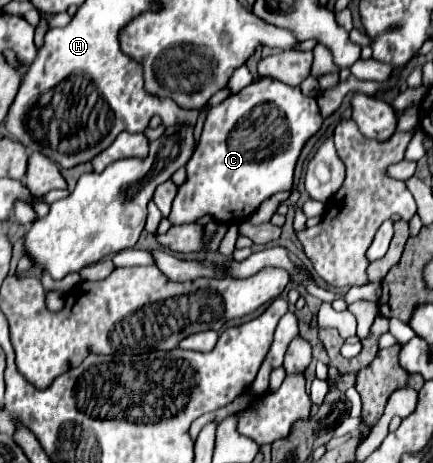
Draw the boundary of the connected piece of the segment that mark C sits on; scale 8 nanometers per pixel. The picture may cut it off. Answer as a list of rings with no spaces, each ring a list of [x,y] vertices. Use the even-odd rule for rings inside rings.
[[[272,77],[254,79],[240,93],[226,97],[216,109],[212,109],[204,121],[200,145],[186,163],[188,181],[178,187],[176,203],[172,205],[172,215],[168,217],[172,225],[194,223],[202,215],[212,215],[218,223],[246,221],[260,203],[274,193],[292,191],[294,187],[294,167],[300,153],[310,137],[322,129],[322,115],[316,97],[308,97],[300,87],[290,87]]]

